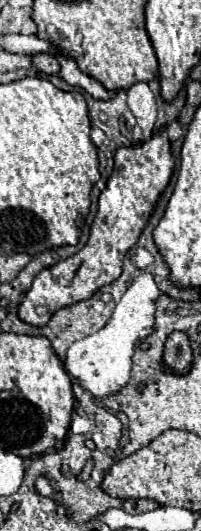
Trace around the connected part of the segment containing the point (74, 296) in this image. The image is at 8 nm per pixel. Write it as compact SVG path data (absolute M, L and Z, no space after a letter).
M162 127L154 131L150 139L124 145L116 151L114 171L106 183L106 189L100 193L98 213L92 221L86 247L52 267L44 267L36 275L30 291L20 303L18 315L22 321L32 325L46 325L58 309L90 299L100 287L120 277L124 255L130 251L130 247L136 245L140 231L146 227L154 205L174 171L174 155L170 147L172 145L166 127Z

